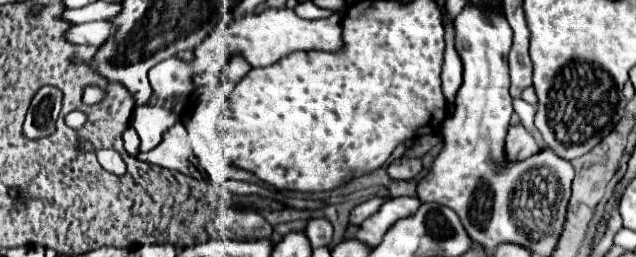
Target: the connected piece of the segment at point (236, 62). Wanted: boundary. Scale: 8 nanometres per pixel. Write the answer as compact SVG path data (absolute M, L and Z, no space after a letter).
M235 55L235 57L231 57L229 59L229 63L225 65L225 69L227 69L227 73L231 73L231 77L233 79L241 79L249 69L251 69L251 65L247 63L247 61L243 61L243 57L239 57L239 55Z

